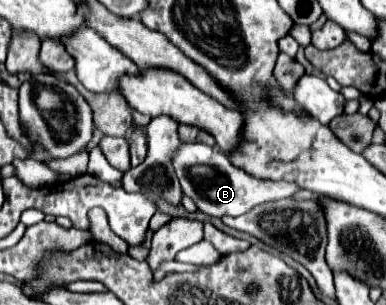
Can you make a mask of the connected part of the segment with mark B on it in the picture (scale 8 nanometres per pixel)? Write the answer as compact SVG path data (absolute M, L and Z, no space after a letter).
M182 142L172 158L172 164L182 190L196 202L198 210L208 216L218 216L218 218L240 216L258 204L290 198L300 190L296 184L290 182L272 182L254 178L244 170L232 166L230 160L218 148L212 148L202 142Z

